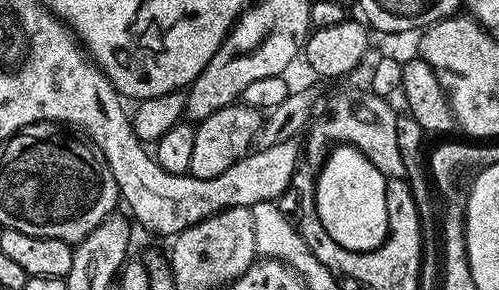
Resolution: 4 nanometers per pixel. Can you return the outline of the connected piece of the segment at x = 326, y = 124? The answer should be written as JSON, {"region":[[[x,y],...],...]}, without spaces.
{"region":[[[370,90],[341,91],[329,103],[329,117],[314,120],[311,133],[323,138],[322,154],[329,154],[331,145],[347,144],[361,149],[367,158],[371,159],[377,167],[389,179],[392,177],[405,177],[405,165],[401,157],[397,124],[397,117],[390,106],[391,103],[384,97],[379,97]]]}

